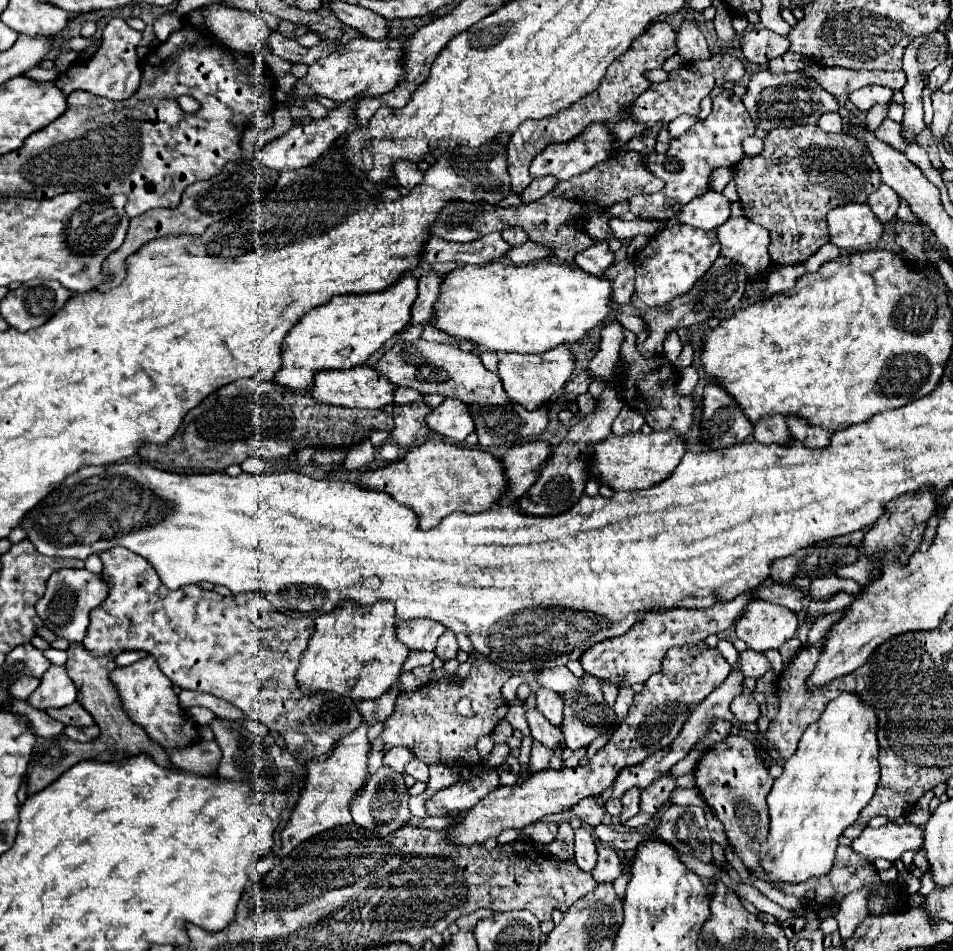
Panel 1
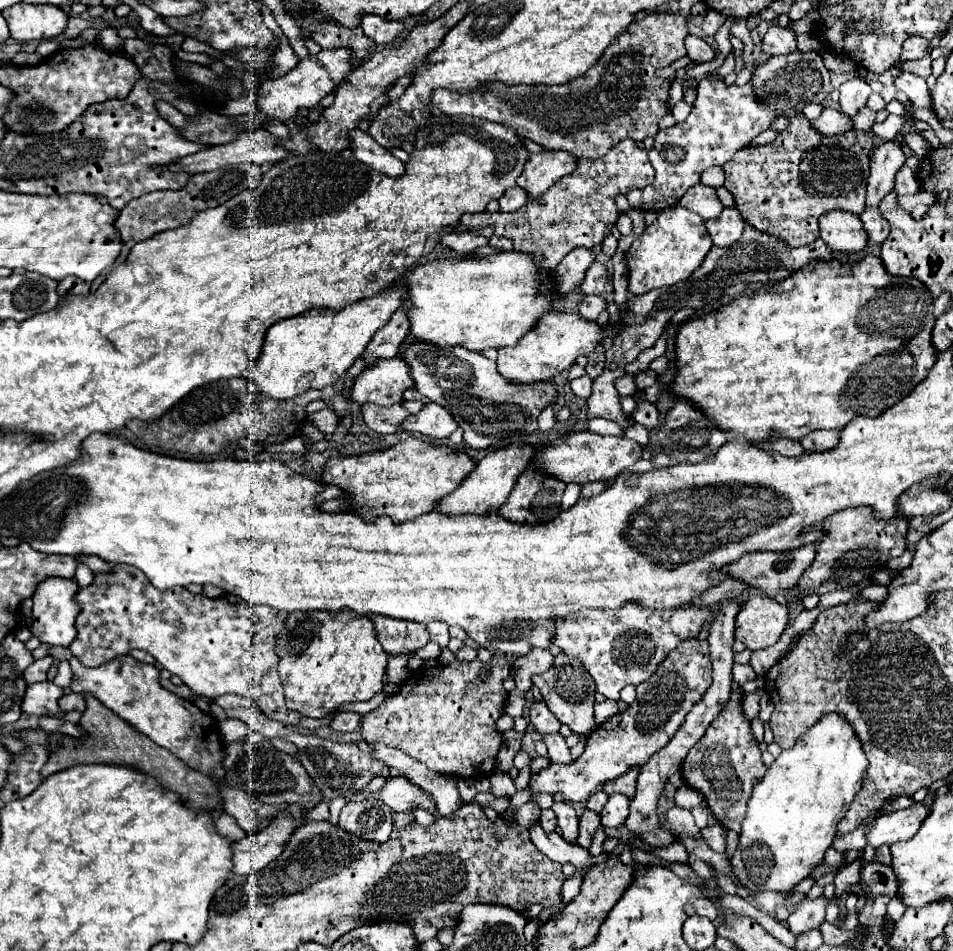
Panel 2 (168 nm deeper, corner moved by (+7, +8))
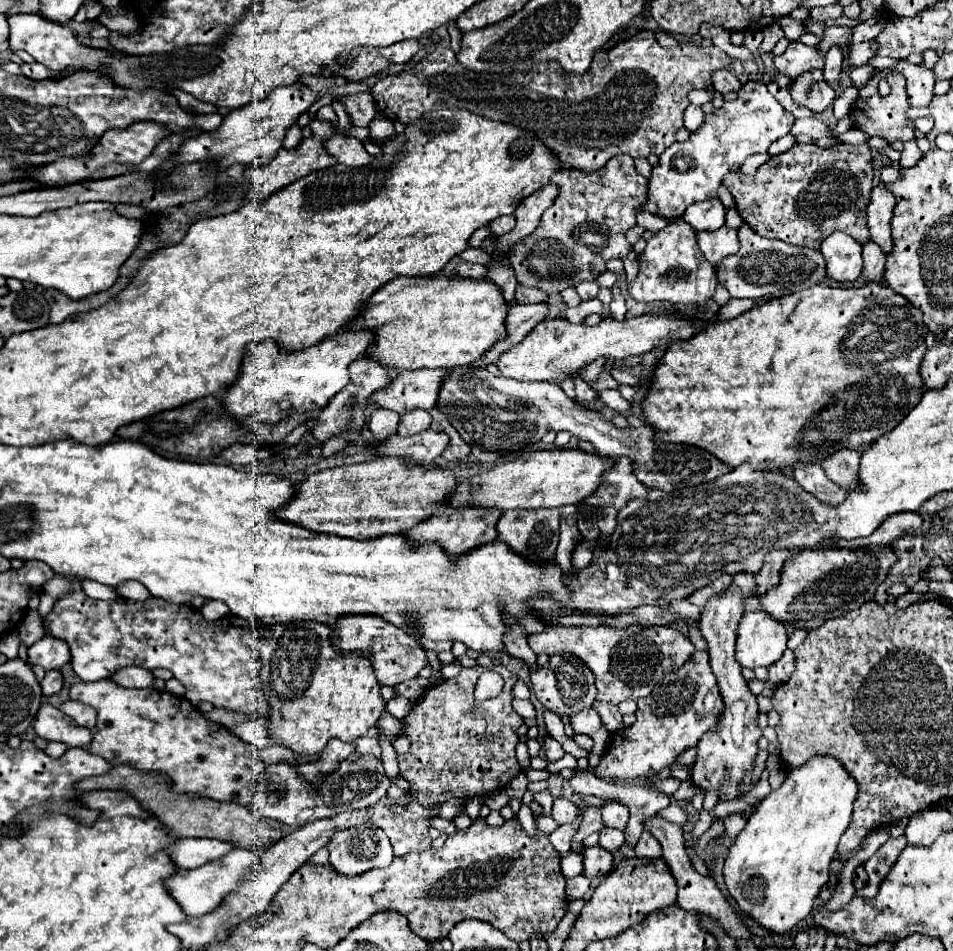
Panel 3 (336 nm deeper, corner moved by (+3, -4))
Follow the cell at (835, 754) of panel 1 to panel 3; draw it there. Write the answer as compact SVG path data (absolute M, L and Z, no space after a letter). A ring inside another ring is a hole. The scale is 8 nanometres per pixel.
M814 756L800 768L792 768L782 786L760 800L754 814L748 818L746 828L738 834L724 862L724 882L730 896L738 906L758 920L766 930L786 934L812 910L814 898L828 882L828 866L836 856L840 836L850 824L854 800L858 796L858 784L848 776L848 770L840 760L830 756Z

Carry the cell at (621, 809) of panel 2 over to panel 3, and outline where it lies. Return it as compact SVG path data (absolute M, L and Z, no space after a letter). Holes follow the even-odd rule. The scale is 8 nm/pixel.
M604 826L600 830L600 846L604 846L608 852L618 850L622 844L624 844L624 832L620 828Z

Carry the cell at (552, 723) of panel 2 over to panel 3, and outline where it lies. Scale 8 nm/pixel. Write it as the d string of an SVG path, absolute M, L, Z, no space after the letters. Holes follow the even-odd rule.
M550 734L544 736L544 740L542 740L542 750L544 750L544 754L546 754L546 758L548 758L550 762L552 762L552 760L558 760L558 758L564 756L562 746L560 746Z

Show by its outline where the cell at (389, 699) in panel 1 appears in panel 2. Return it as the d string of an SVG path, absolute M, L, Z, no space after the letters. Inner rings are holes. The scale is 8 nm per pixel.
M338 712L338 714L334 714L330 728L336 732L354 732L358 728L360 720L362 720L362 716L356 712Z

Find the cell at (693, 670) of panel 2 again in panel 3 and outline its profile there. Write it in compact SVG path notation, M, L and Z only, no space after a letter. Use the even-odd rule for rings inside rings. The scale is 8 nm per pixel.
M696 650L684 666L664 676L648 696L638 700L638 720L626 730L622 728L610 736L606 754L600 758L600 764L590 770L600 778L616 782L648 780L660 770L672 766L676 756L686 748L696 746L702 734L716 726L716 716L722 708L724 704L708 662L708 652Z

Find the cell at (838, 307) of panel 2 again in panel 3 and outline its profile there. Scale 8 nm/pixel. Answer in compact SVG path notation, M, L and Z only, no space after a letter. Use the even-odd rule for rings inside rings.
M866 282L860 288L830 288L826 284L816 284L808 290L794 292L784 298L766 300L764 304L754 306L752 310L740 314L738 318L710 326L688 340L676 340L666 350L664 358L658 362L652 380L652 390L648 392L642 404L644 416L656 428L656 438L660 442L668 440L676 444L682 442L682 444L700 446L710 454L714 454L718 460L726 462L728 466L750 464L756 470L780 470L780 468L792 468L794 462L808 462L808 464L820 462L822 458L828 458L840 448L860 448L874 442L878 436L896 428L908 416L908 412L922 398L924 380L920 376L920 362L926 354L926 336L928 336L928 326L922 320L922 312L904 296L896 294L884 282L880 284Z

